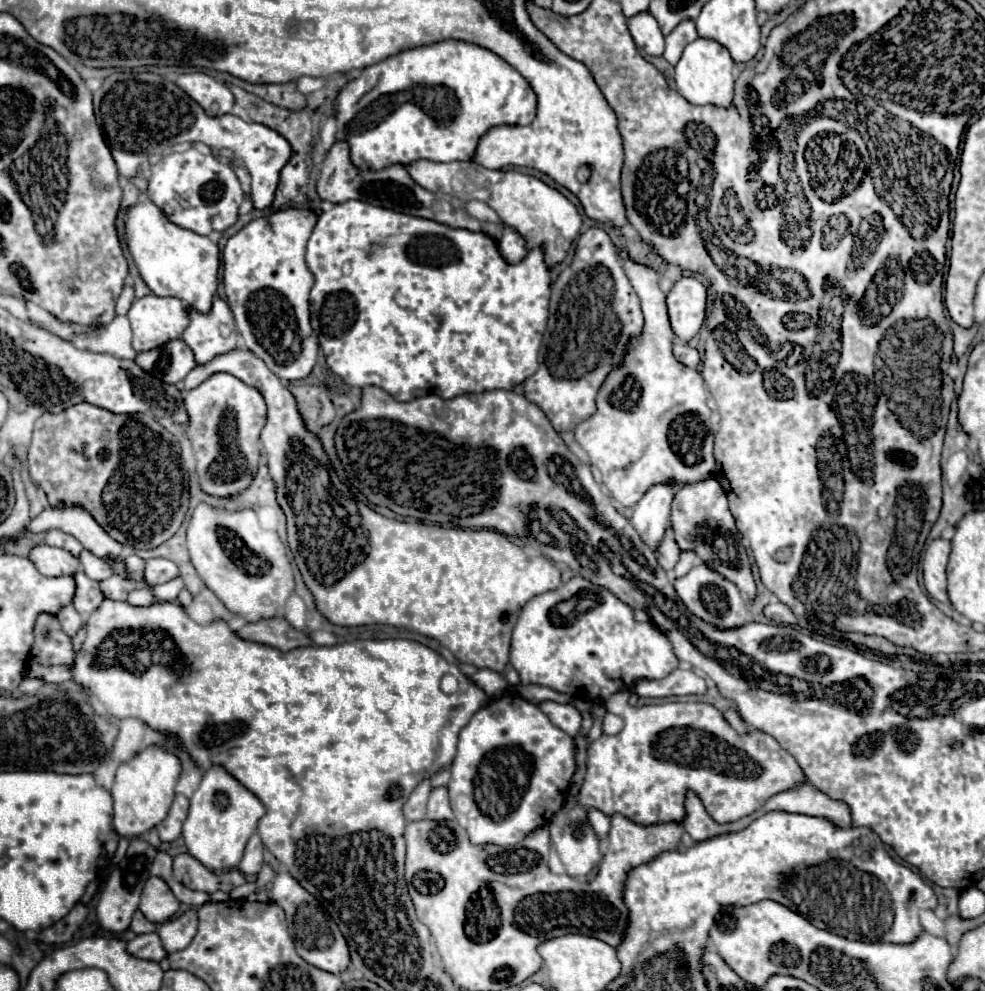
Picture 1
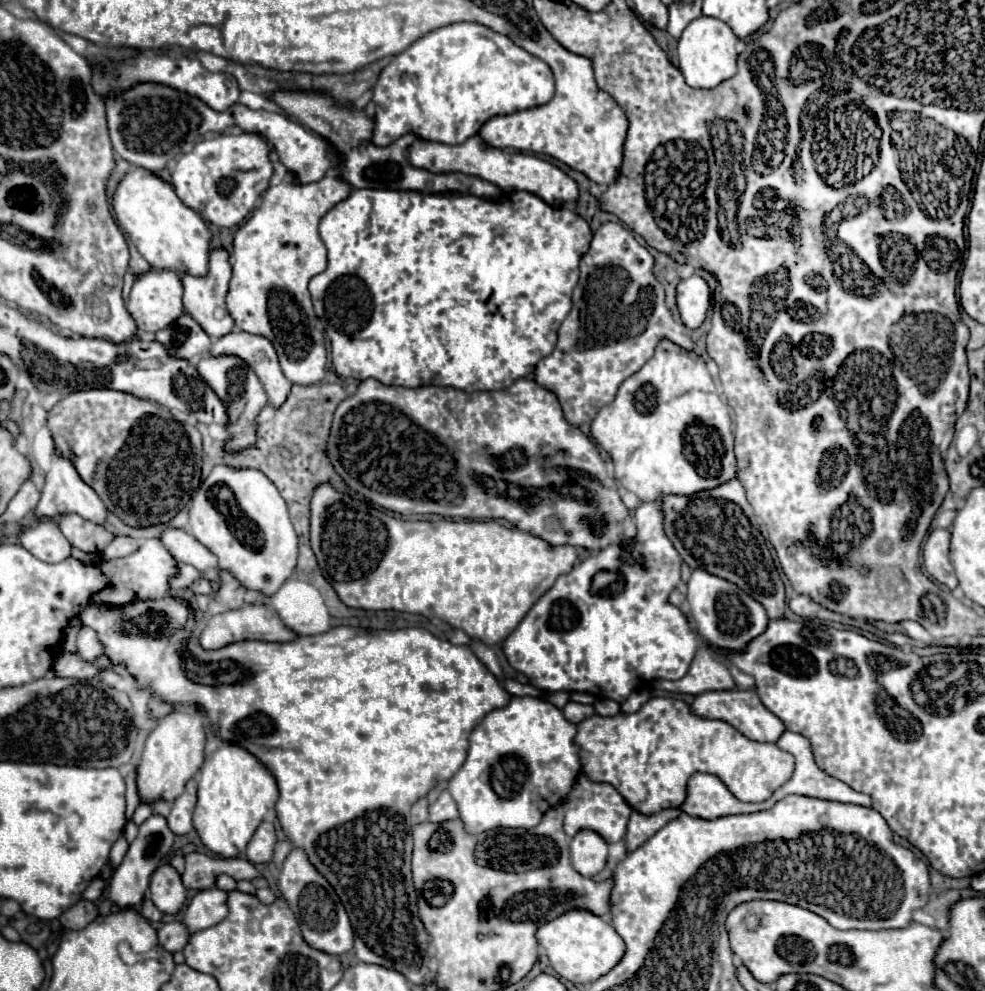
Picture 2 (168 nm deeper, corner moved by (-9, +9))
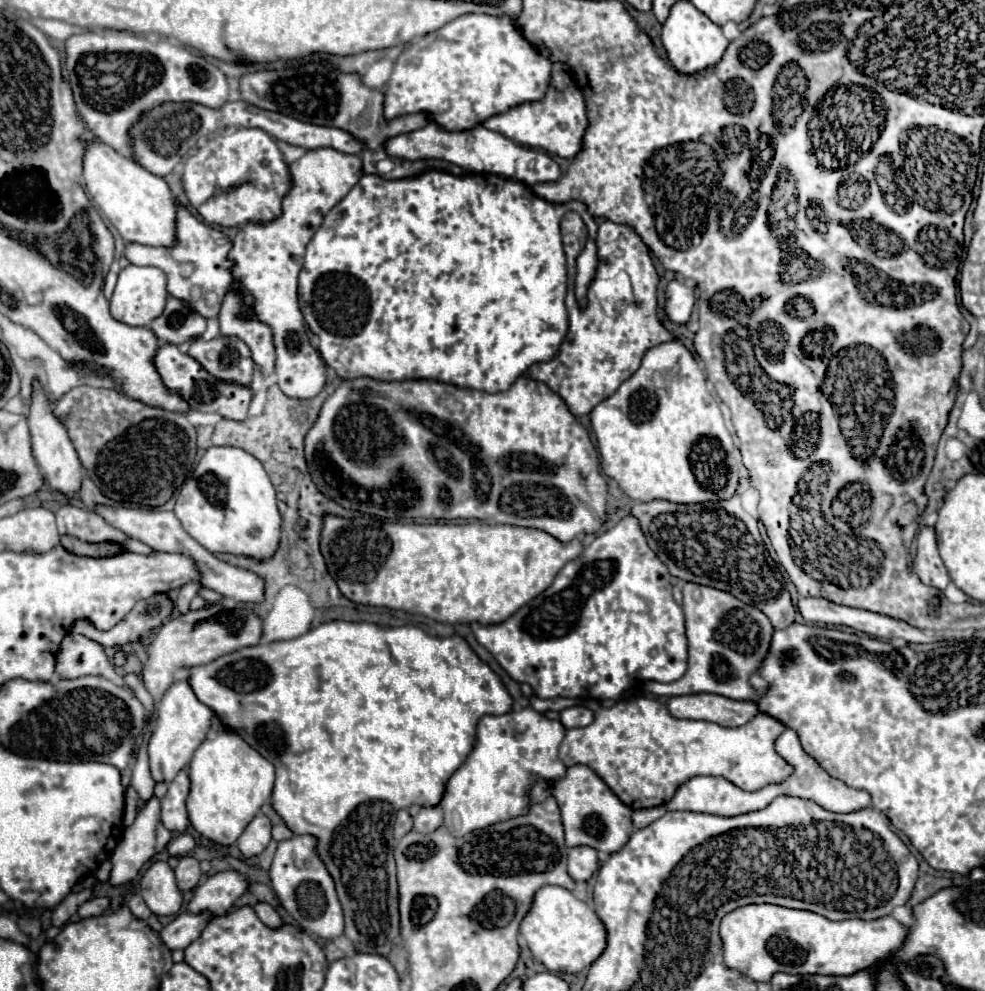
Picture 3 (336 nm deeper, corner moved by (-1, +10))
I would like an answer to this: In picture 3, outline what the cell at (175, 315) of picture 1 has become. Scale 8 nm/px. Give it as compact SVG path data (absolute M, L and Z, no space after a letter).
M127 265L119 273L119 281L115 287L115 293L111 297L111 315L127 325L133 327L147 327L153 319L157 319L167 303L167 283L165 283L165 273L157 267L137 267L137 265Z

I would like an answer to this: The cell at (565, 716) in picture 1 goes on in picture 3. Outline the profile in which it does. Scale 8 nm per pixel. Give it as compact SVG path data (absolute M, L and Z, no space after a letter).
M575 705L575 707L569 707L569 709L563 709L561 711L561 723L571 729L571 727L585 727L593 721L593 711L589 707L581 707L581 705Z

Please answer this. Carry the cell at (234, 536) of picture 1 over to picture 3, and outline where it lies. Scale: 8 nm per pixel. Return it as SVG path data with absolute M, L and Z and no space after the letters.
M211 447L179 489L175 515L183 529L211 553L271 559L281 541L281 515L261 463L237 447Z

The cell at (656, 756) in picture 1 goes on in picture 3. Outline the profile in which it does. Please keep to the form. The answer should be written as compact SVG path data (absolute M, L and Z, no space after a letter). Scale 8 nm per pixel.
M637 697L633 701L621 701L613 707L597 709L595 721L581 729L567 729L561 747L559 747L559 759L567 765L587 765L593 769L607 785L609 789L631 809L647 809L665 805L675 795L677 787L685 783L687 779L695 775L715 775L725 777L733 785L737 785L743 791L759 791L765 785L781 783L789 777L793 771L789 763L785 763L783 757L779 757L773 749L773 741L781 731L785 729L783 723L777 719L759 713L753 723L747 723L745 727L737 729L725 729L717 723L709 721L687 721L687 719L675 719L665 705L661 705L657 699L651 697Z

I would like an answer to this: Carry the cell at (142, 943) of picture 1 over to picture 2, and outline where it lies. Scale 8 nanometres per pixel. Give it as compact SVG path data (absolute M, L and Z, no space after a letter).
M169 922L159 930L159 944L167 950L167 952L179 952L185 948L185 944L189 942L189 930L185 928L183 922Z

